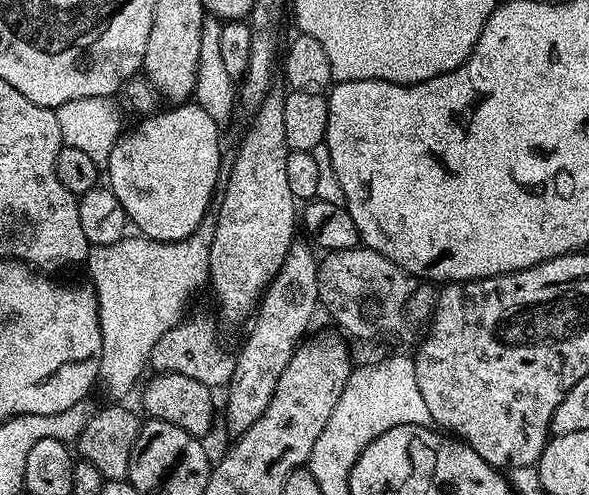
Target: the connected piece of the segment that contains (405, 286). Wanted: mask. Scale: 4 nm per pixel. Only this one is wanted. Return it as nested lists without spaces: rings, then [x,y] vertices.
[[[359,247],[327,252],[318,263],[318,299],[321,308],[330,312],[331,319],[343,329],[343,334],[351,333],[362,341],[370,341],[373,337],[412,336],[414,328],[434,312],[436,293],[430,289],[433,288],[429,284],[420,283],[419,278],[411,277],[396,263],[392,263],[392,259],[380,255],[380,251],[375,249]]]

